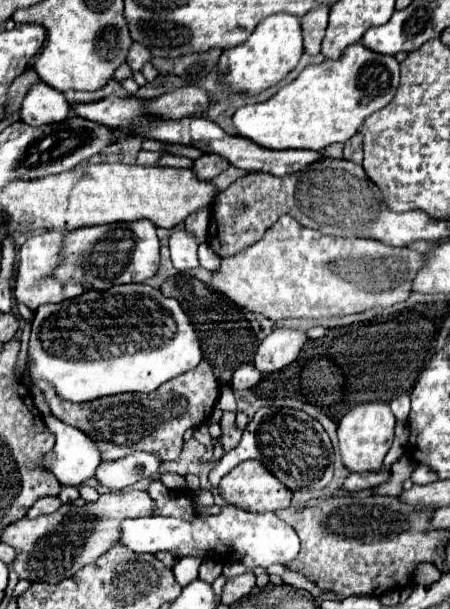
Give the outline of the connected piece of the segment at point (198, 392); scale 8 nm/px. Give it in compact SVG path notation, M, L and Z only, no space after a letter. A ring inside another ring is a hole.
M201 361L195 369L163 383L153 393L121 393L111 397L93 399L89 403L69 403L61 399L47 381L37 381L45 385L45 399L51 413L63 423L81 429L85 435L97 441L103 461L121 459L133 451L147 451L159 455L163 461L177 459L183 445L183 433L191 427L199 427L211 417L213 405L219 397L219 381L207 361Z

